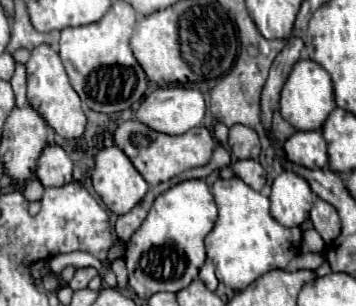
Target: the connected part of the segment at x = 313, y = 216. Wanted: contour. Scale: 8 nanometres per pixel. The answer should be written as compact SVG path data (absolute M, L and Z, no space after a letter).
M316 199L312 211L310 211L310 221L314 225L314 229L322 235L322 239L326 243L330 243L332 239L336 239L340 235L340 219L338 219L338 213L336 209L322 201L322 199Z

